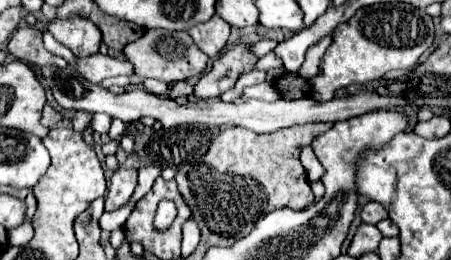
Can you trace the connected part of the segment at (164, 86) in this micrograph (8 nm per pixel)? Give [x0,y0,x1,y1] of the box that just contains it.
[144,79,170,95]

